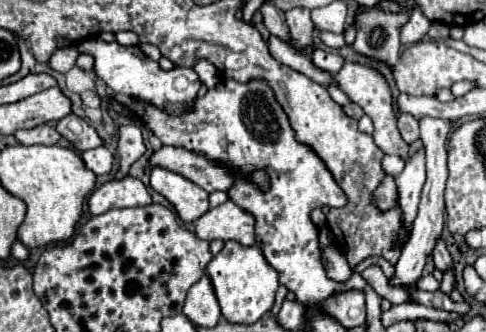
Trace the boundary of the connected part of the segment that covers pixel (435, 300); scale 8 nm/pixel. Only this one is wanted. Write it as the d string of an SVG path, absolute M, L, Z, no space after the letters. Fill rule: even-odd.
M424 291L424 305L434 307L434 309L444 309L444 311L450 311L450 313L460 313L460 315L470 309L468 304L456 303L442 291L434 291L434 293Z

